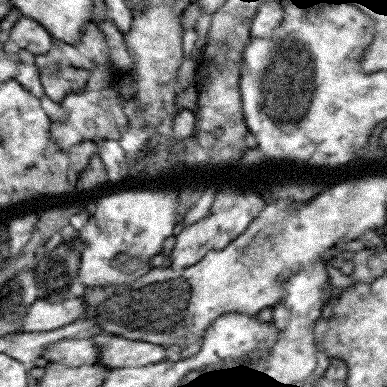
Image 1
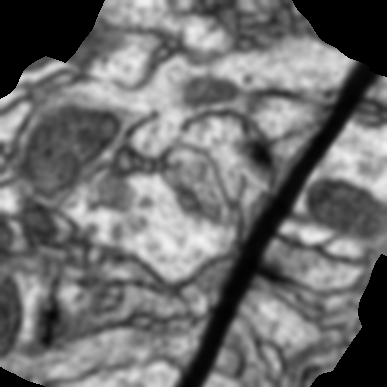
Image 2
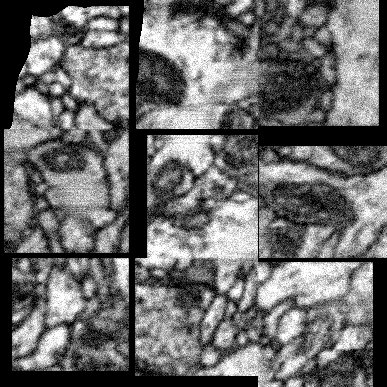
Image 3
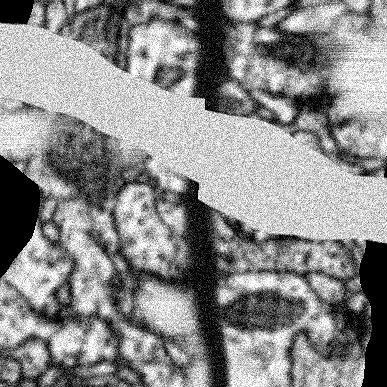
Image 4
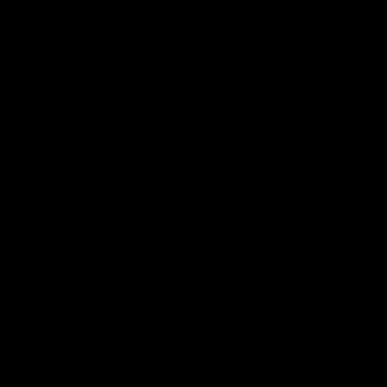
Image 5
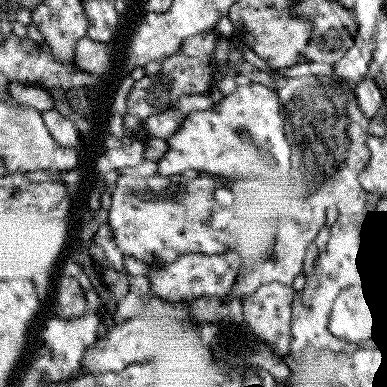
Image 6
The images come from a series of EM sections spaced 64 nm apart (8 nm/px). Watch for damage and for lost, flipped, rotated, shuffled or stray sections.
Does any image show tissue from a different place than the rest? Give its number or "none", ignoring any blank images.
3

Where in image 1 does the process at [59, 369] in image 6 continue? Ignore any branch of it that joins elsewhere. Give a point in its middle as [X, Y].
[307, 91]

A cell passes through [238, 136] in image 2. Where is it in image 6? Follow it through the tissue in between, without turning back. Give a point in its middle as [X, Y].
[153, 228]

